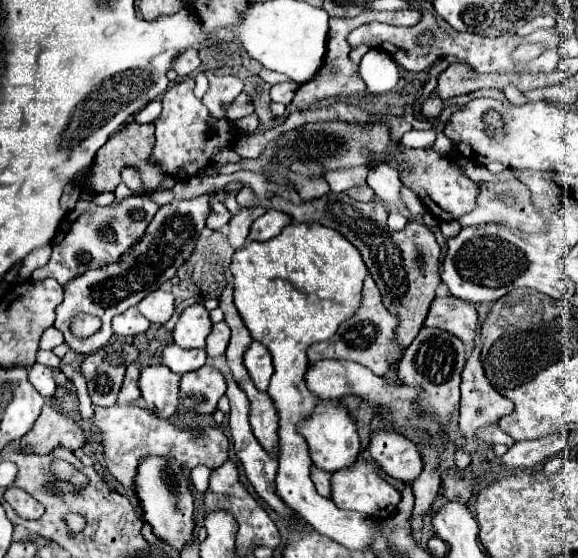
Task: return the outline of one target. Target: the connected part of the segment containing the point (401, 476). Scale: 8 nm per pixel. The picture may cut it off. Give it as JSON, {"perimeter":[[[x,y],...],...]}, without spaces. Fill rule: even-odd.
{"perimeter":[[[395,432],[373,434],[369,452],[383,472],[395,480],[413,482],[423,470],[423,458],[417,446]]]}

